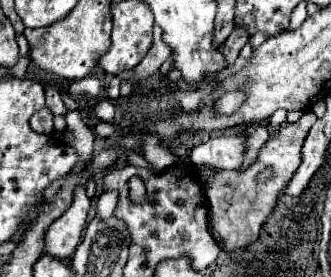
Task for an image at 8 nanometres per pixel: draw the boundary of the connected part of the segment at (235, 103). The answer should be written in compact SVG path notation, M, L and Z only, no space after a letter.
M243 88L239 90L223 90L215 100L213 100L213 108L219 116L229 116L235 112L235 108L239 108L239 100L245 100L247 92Z

